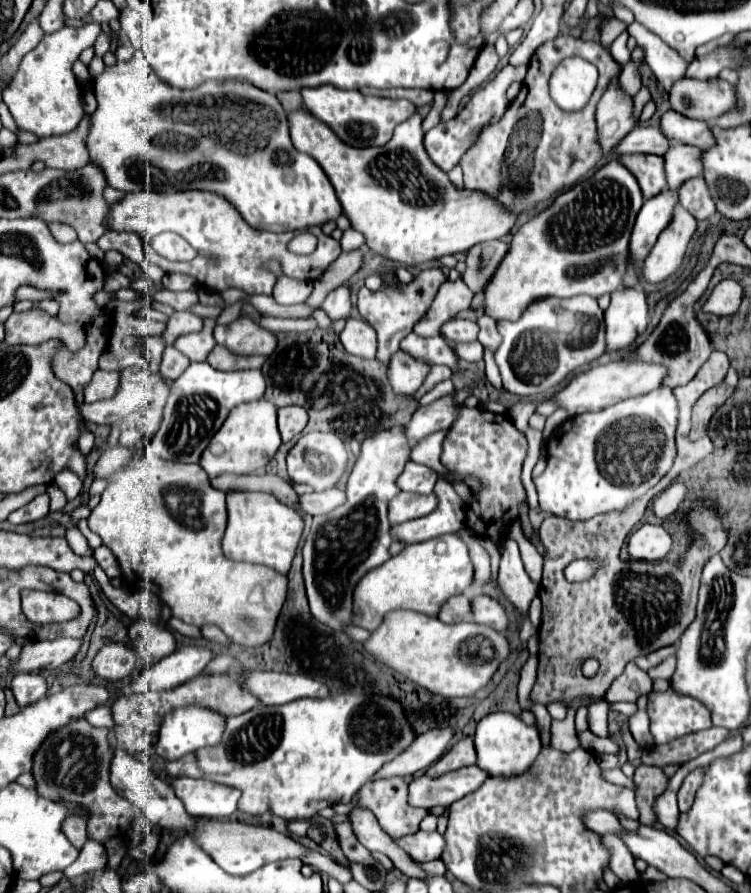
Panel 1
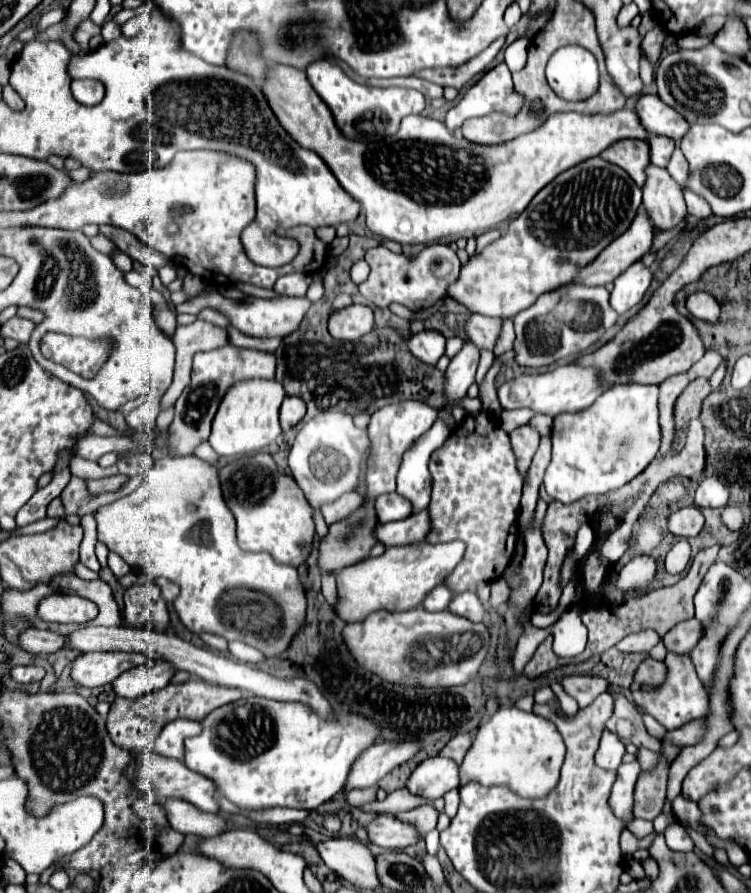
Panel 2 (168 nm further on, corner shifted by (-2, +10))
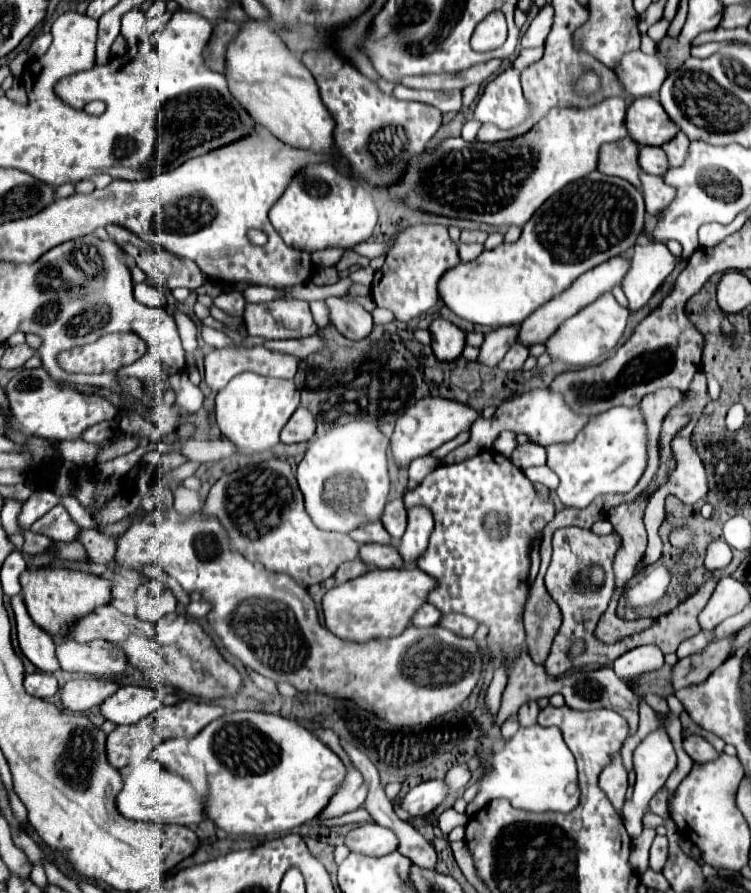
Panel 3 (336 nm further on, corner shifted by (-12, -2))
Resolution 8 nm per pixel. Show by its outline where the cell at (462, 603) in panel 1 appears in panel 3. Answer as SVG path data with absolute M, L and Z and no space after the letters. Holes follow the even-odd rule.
M426 603L412 615L410 625L414 625L414 627L434 627L438 621L440 621L440 611L436 611L436 607Z

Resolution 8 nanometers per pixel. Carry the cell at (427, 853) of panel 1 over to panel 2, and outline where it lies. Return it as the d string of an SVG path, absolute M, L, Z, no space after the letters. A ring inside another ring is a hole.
M378 815L368 825L368 837L370 843L382 849L400 851L410 845L416 845L422 839L422 833L412 823L398 821L392 815Z

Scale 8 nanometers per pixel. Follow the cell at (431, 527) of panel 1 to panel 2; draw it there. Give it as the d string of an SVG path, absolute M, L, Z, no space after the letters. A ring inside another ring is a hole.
M422 509L406 519L380 523L374 533L378 535L380 543L392 547L392 545L410 545L424 541L428 531L430 531L430 511Z

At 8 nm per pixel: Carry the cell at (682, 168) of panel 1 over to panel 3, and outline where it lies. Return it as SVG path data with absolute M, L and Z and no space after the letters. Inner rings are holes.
M640 147L638 149L638 165L644 173L650 173L650 175L664 175L664 171L668 169L668 159L664 157L664 151L660 147Z

